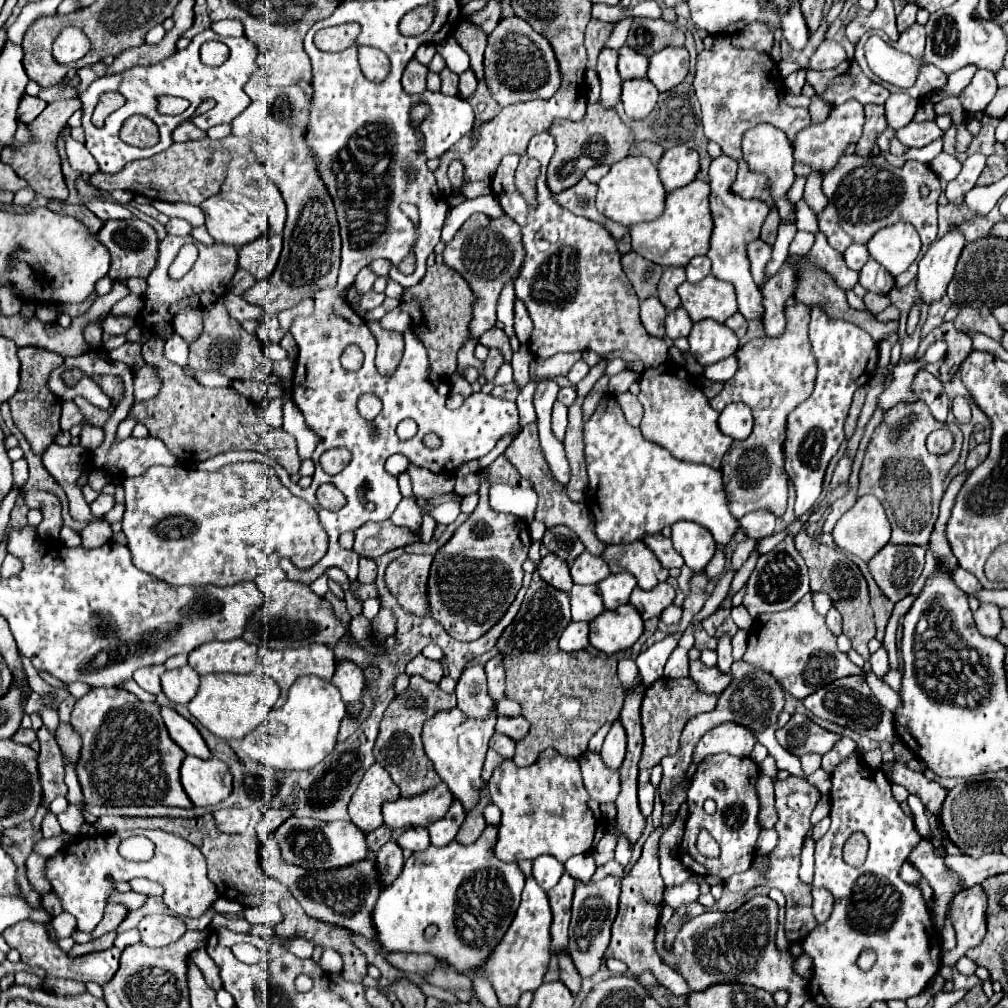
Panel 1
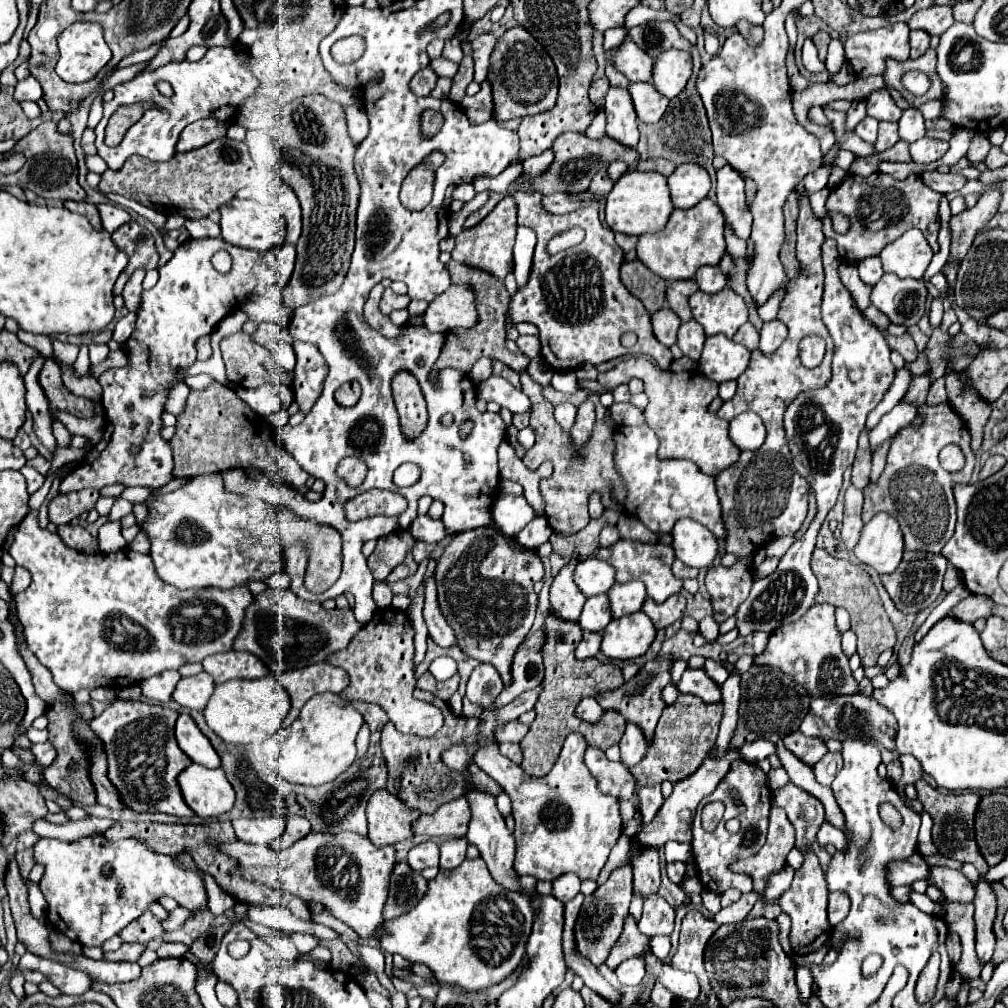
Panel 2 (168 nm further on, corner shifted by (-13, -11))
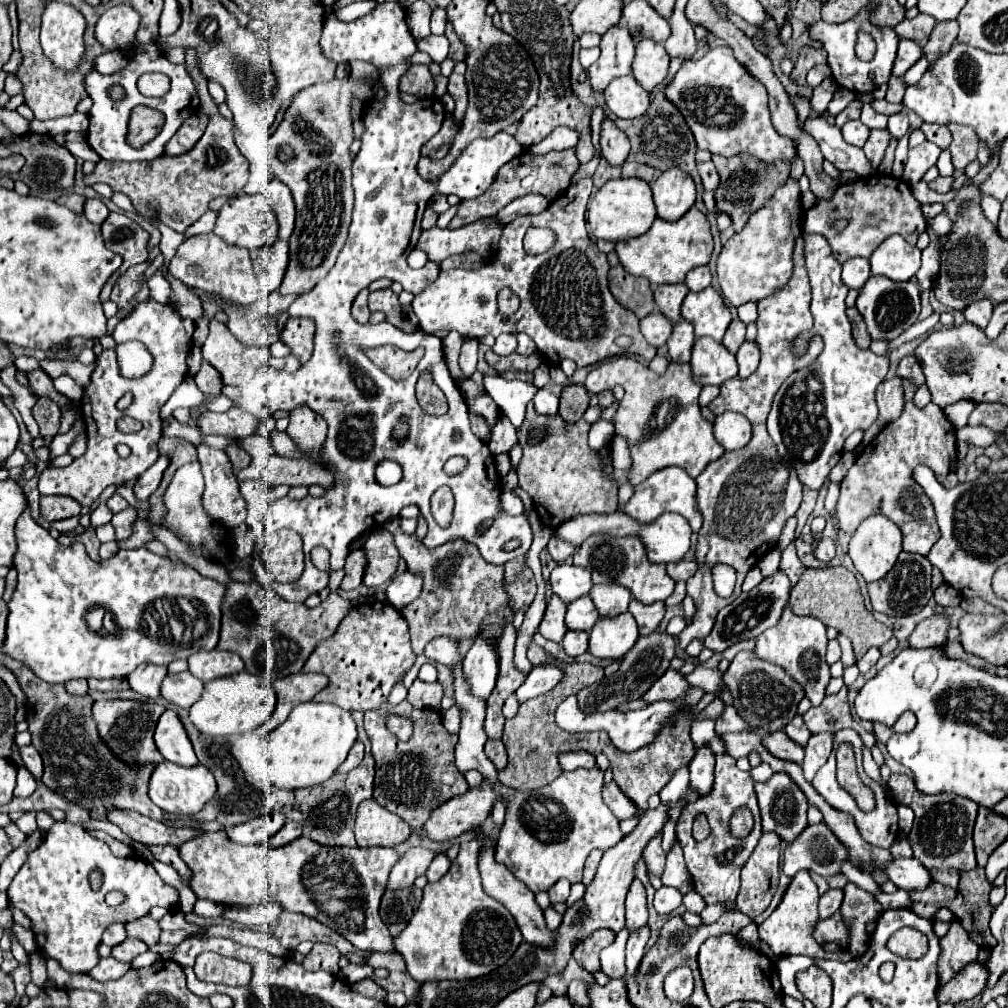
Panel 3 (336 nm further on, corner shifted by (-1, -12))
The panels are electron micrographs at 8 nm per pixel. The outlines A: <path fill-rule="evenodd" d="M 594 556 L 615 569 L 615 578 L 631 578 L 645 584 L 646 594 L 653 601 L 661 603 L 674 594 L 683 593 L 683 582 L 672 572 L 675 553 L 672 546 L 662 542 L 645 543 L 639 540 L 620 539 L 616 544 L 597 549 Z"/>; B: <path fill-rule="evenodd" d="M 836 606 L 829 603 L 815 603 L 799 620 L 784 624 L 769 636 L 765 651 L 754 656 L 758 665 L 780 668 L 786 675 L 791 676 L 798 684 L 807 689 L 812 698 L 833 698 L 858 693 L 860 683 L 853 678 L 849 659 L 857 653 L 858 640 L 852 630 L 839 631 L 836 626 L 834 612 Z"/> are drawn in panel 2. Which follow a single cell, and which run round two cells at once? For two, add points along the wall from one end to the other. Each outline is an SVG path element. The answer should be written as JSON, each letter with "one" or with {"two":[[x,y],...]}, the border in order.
{"A":"one","B":{"two":[[842,633],[841,648],[848,659]]}}

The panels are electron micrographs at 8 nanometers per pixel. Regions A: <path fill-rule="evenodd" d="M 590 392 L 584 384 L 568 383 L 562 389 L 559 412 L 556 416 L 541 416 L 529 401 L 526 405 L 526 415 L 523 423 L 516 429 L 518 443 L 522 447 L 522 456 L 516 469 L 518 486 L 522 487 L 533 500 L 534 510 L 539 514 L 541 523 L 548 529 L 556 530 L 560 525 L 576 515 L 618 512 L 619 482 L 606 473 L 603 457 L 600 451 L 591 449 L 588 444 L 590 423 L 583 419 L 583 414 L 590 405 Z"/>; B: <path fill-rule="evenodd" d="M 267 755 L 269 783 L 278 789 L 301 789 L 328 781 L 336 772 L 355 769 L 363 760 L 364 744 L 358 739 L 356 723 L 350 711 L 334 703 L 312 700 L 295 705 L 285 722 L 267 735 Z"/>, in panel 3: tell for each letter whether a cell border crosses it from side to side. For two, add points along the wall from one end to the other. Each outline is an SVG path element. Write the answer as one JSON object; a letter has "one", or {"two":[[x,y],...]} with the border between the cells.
{"A":{"two":[[558,413],[568,423],[581,419]]},"B":{"two":[[357,737],[352,742],[345,759],[336,769],[337,771]]}}

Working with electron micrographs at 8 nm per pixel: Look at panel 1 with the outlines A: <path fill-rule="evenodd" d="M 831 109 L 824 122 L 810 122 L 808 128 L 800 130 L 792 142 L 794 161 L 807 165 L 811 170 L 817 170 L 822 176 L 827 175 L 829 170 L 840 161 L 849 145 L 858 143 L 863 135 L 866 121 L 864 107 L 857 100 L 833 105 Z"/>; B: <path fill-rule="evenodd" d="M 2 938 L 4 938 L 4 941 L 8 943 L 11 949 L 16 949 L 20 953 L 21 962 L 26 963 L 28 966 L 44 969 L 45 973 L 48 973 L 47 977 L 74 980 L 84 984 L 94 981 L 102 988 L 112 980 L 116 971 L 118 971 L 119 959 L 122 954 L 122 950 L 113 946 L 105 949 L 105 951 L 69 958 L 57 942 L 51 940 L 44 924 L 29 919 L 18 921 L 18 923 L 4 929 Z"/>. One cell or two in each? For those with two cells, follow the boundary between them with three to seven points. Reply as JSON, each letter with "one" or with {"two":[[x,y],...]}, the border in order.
{"A":"one","B":"one"}

